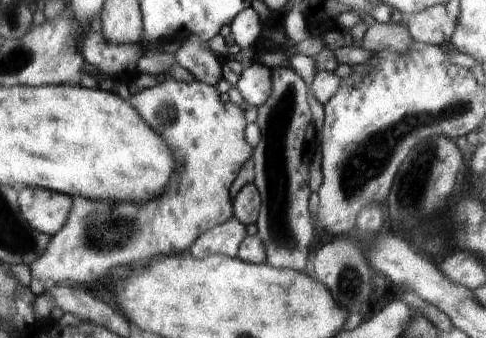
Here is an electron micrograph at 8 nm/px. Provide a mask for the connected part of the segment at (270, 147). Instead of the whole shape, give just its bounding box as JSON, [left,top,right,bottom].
[253,66,321,271]

